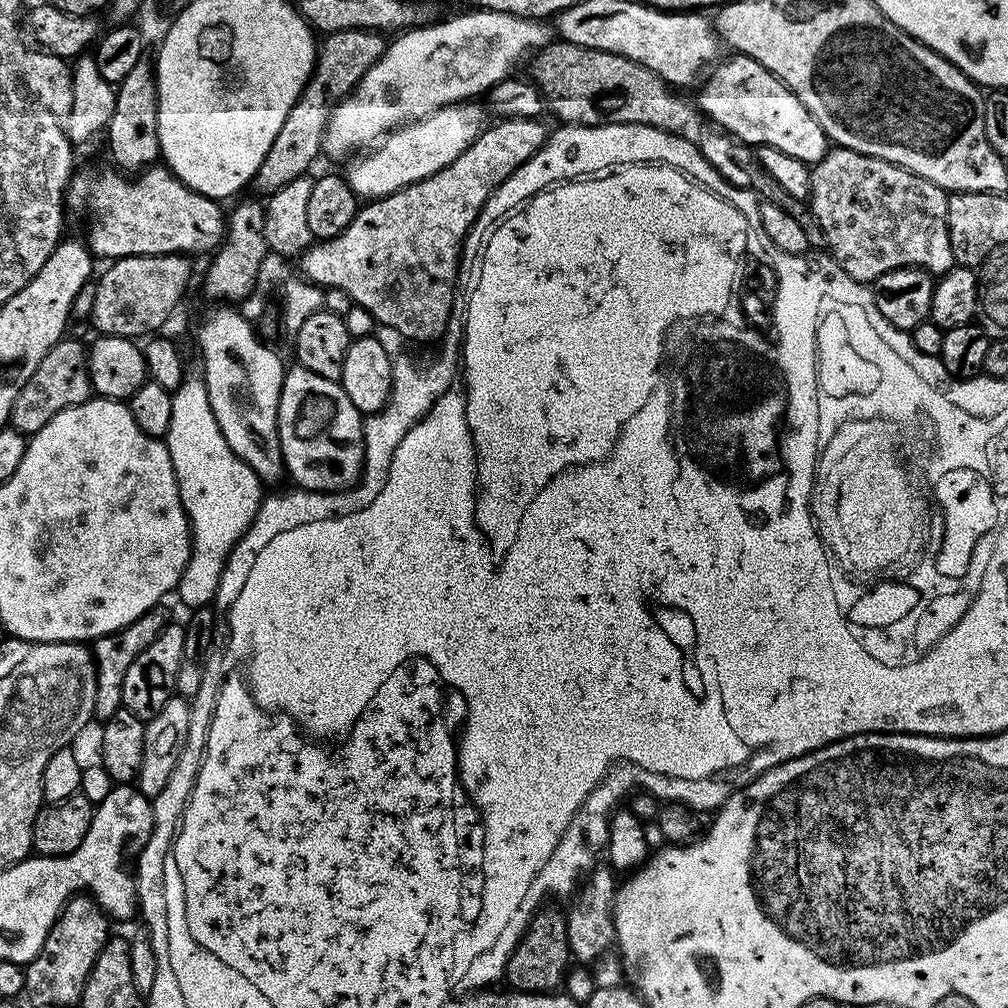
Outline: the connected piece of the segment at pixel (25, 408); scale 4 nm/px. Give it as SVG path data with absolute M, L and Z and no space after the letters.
M61 338L56 345L42 358L38 370L30 374L30 382L22 386L22 394L14 402L14 410L10 421L11 427L23 434L31 434L42 430L54 414L63 408L73 408L93 399L92 379L88 373L88 354L85 345L76 340Z

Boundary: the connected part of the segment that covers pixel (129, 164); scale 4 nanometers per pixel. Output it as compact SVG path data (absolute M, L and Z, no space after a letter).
M151 59L139 60L134 70L122 78L115 89L113 116L108 122L106 137L112 151L111 163L125 174L139 174L151 168L161 159L158 142L158 94L156 93L156 69Z

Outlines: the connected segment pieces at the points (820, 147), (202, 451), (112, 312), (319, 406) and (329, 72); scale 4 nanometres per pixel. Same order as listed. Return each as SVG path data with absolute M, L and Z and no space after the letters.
M739 54L731 58L725 64L717 63L707 73L708 81L699 85L701 113L741 144L774 146L774 150L782 150L804 164L817 164L827 154L830 141L806 106L754 58Z
M185 377L178 391L173 393L166 443L178 482L178 494L182 498L182 506L188 515L188 526L192 530L192 553L178 585L178 597L180 596L181 602L188 610L207 608L216 599L222 572L234 546L246 534L246 530L258 514L262 499L262 483L254 470L230 448L223 437L218 419L214 418L213 407L210 406L208 388L201 377Z
M187 255L171 256L123 256L120 260L111 261L107 265L104 277L97 279L90 324L97 328L97 333L105 336L126 336L129 338L147 337L155 333L172 316L172 311L180 304L184 291L188 288L188 279L192 276L192 264Z
M299 366L285 371L277 430L287 475L292 475L301 489L331 494L343 492L359 481L364 470L364 425L362 414L337 381Z
M355 28L345 32L329 32L319 41L316 67L306 82L302 94L294 102L290 114L286 114L286 122L282 122L282 130L278 130L278 138L274 138L274 146L266 150L266 158L262 158L262 166L258 166L250 185L257 197L272 196L282 186L290 186L294 178L305 175L308 167L319 157L324 144L324 127L328 124L334 102L339 102L351 93L374 66L384 56L386 40L379 32L370 32L366 28Z

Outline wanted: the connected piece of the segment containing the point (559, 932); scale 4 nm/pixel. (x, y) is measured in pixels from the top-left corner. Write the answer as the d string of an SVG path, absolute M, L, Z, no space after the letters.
M537 909L527 926L524 936L516 944L505 968L505 981L513 991L549 992L563 985L564 977L571 963L569 939L566 938L565 913L560 909Z

